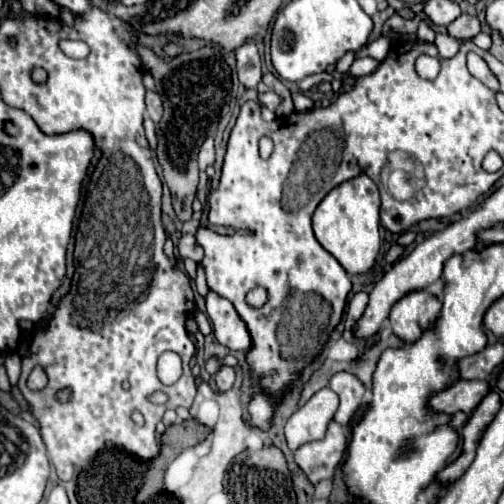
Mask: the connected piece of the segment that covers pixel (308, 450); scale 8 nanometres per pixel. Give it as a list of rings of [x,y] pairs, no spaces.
[[[332,420],[324,440],[304,444],[294,452],[296,464],[308,476],[310,484],[316,486],[322,480],[334,478],[334,472],[342,464],[342,458],[348,448],[348,438],[344,432],[346,430]]]

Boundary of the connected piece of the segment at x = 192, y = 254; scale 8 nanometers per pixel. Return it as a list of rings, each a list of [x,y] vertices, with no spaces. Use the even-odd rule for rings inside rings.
[[[192,234],[183,235],[180,238],[178,252],[180,252],[182,258],[192,258],[196,262],[200,262],[204,258],[204,250],[201,246],[198,246],[198,242],[196,242],[196,238]]]

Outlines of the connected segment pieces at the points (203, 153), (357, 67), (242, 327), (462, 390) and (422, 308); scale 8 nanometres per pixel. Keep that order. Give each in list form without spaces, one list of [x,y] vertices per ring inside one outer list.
[[[210,138],[210,140],[204,140],[204,144],[202,144],[202,148],[200,148],[198,154],[198,166],[200,171],[205,171],[206,166],[214,162],[214,144],[212,144],[212,142],[214,142],[212,138]]]
[[[356,58],[354,64],[350,66],[352,76],[366,76],[378,68],[378,60],[374,58]]]
[[[210,290],[206,294],[206,310],[212,322],[212,332],[220,344],[228,346],[230,350],[250,348],[250,336],[246,324],[242,322],[230,300],[224,300],[222,296],[216,296],[216,292]]]
[[[458,380],[456,384],[450,384],[448,388],[434,392],[428,398],[428,408],[432,408],[432,412],[436,414],[456,414],[456,412],[464,412],[470,414],[478,402],[482,400],[482,396],[488,392],[488,382],[484,380]]]
[[[426,290],[410,292],[402,300],[398,300],[390,312],[394,334],[406,344],[412,344],[412,340],[420,340],[420,336],[428,328],[432,328],[436,316],[440,316],[440,308],[442,302],[438,296]]]

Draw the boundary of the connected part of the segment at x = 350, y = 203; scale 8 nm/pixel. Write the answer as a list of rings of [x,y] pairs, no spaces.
[[[360,174],[352,180],[342,182],[332,192],[328,192],[328,196],[318,204],[312,216],[312,228],[314,228],[316,240],[352,276],[368,272],[376,262],[376,256],[380,250],[378,210],[380,210],[378,188],[366,174]]]

